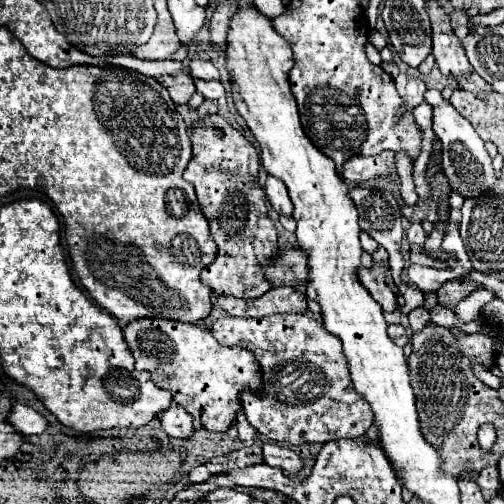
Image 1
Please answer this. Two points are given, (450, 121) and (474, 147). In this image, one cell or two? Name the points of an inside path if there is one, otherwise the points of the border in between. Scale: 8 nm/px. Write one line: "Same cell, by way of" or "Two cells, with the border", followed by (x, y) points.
Same cell, by way of (463, 134)

